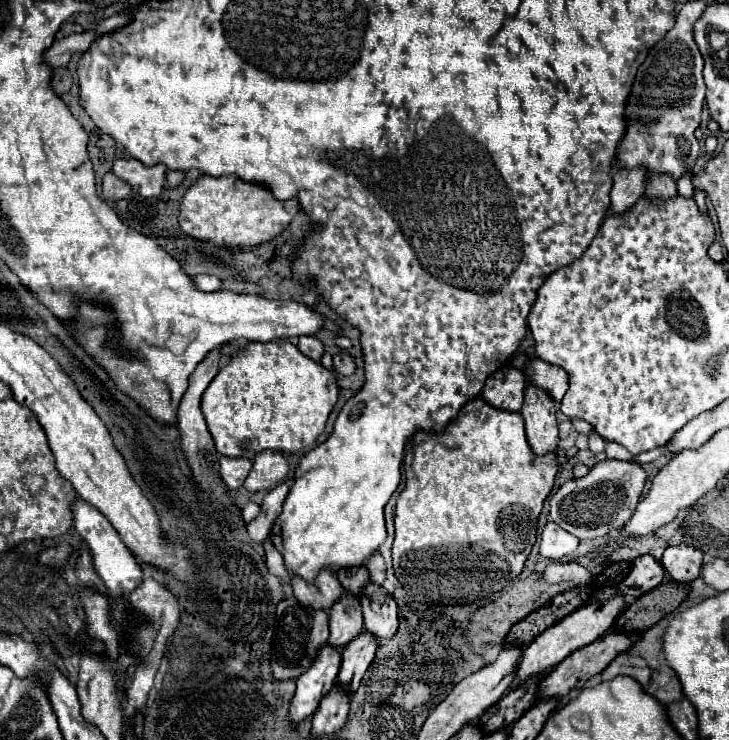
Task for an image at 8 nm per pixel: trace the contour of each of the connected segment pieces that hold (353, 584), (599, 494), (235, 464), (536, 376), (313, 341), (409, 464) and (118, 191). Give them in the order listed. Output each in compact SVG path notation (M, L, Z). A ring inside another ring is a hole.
M364 566L348 568L348 570L338 570L336 576L338 576L342 588L344 588L348 594L356 594L356 596L360 596L360 590L364 590L364 586L370 582L368 570L366 570Z
M634 460L596 462L584 478L568 480L550 500L550 518L578 540L614 534L634 512L646 484L646 470Z
M220 456L220 474L230 490L236 490L242 486L250 468L252 468L252 460L248 460L248 458Z
M528 358L524 366L524 374L532 378L532 382L550 392L550 396L560 402L568 390L568 374L560 366L552 366L540 358Z
M302 336L302 338L298 340L298 348L300 348L302 354L306 354L308 358L312 358L312 360L316 360L316 362L320 362L320 358L322 358L322 354L324 354L322 342L320 342L318 338L314 338L314 336Z
M482 398L468 400L458 416L436 436L418 430L414 446L404 456L406 484L396 502L396 538L392 546L394 574L414 602L472 604L502 590L514 580L536 542L538 516L558 474L556 454L532 454L518 412L502 412Z
M108 172L104 176L104 182L102 182L102 196L104 200L108 202L118 202L118 200L124 200L130 196L130 186L126 182L122 182L120 178L116 178L112 172Z

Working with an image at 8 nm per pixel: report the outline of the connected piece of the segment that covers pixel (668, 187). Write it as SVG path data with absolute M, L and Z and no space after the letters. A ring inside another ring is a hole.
M650 176L646 182L646 198L662 200L676 196L676 182L670 176Z

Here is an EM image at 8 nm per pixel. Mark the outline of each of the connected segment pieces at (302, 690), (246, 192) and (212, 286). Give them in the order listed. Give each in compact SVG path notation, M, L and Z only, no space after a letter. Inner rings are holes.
M324 646L318 652L318 658L312 662L310 670L296 680L296 692L288 712L292 724L300 724L306 718L314 716L314 712L320 706L320 698L324 698L324 694L332 690L338 670L340 670L340 652L330 646Z
M200 176L188 188L180 208L180 228L196 240L210 240L224 246L256 246L280 234L290 220L298 214L298 200L276 200L262 184L244 182L238 176Z
M201 274L192 278L192 283L205 292L218 290L221 287L221 280L212 275Z

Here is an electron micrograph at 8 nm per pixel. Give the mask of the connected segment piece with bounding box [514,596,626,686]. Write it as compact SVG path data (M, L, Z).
M614 598L610 602L602 602L602 604L586 604L586 606L580 606L576 612L572 612L568 618L556 622L552 628L544 630L530 646L526 646L522 650L522 658L518 658L516 662L516 672L514 672L514 682L518 686L518 682L524 682L528 678L532 678L532 674L542 674L542 672L548 672L552 670L558 662L562 662L568 654L572 654L574 650L582 648L584 644L590 644L594 642L600 634L604 634L614 618L626 608L626 602L624 598Z

